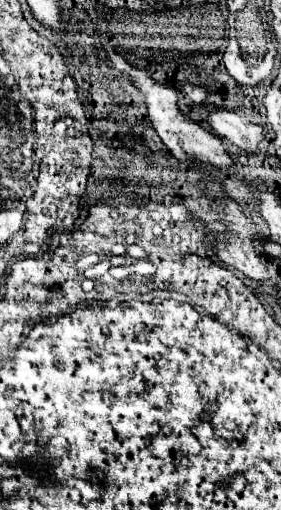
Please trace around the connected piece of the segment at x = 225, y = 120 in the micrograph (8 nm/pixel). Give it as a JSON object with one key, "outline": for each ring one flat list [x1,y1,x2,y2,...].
{"outline":[[215,109,209,115,209,125,213,127,213,133,223,137,227,143,237,145,239,149,253,153,259,143,265,139,263,127,247,121,243,115,225,111,225,109]]}

